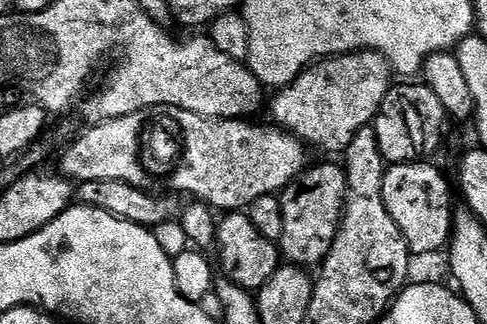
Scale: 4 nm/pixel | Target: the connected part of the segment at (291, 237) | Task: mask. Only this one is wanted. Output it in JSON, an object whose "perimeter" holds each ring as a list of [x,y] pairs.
{"perimeter":[[[341,163],[318,164],[307,167],[280,193],[284,214],[284,234],[280,252],[289,263],[307,270],[321,265],[332,250],[338,228],[342,224],[342,210],[346,207],[346,170]]]}

